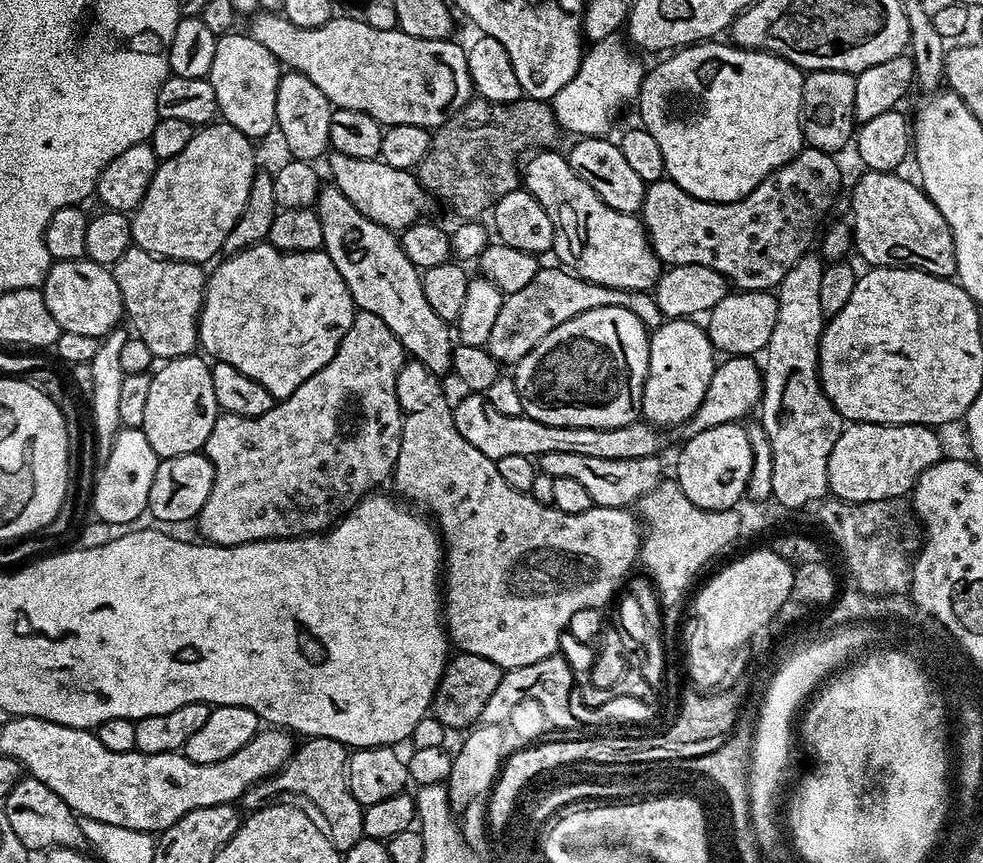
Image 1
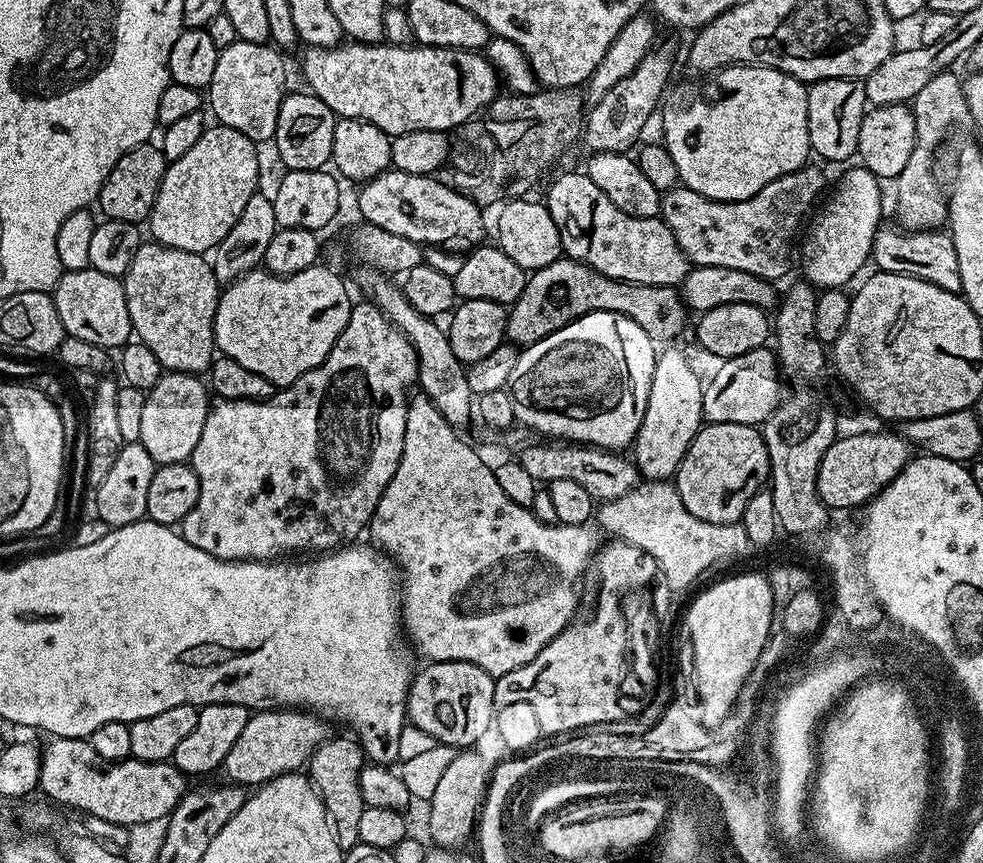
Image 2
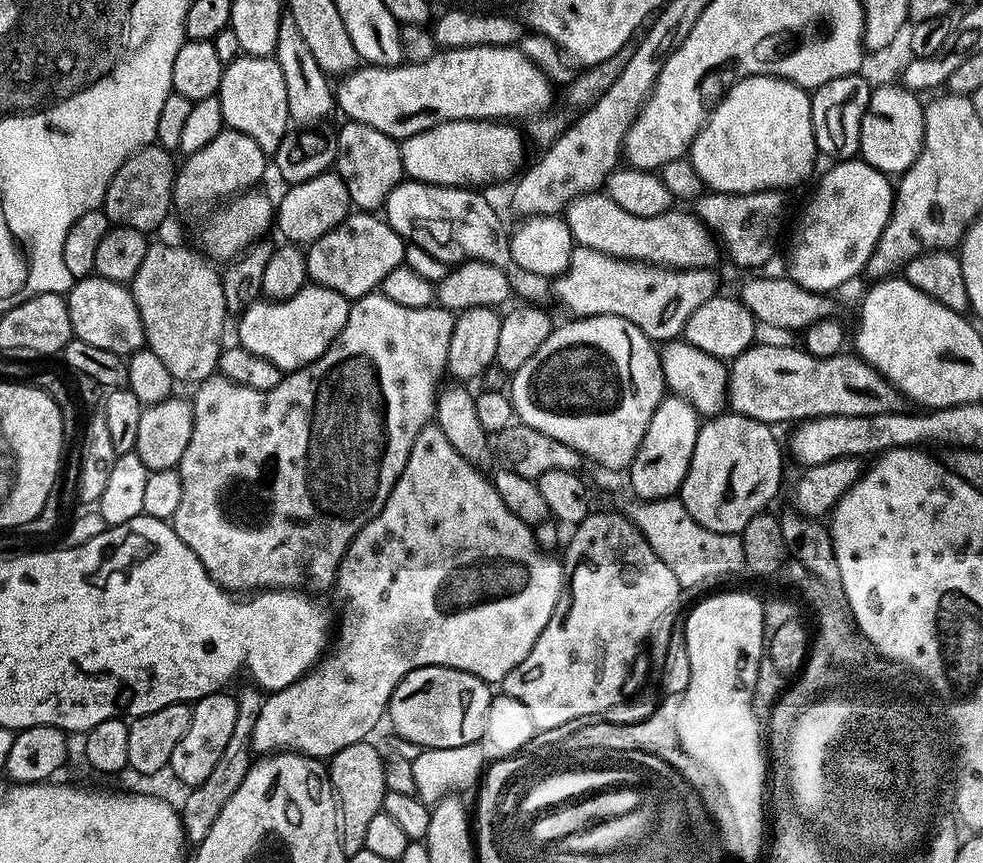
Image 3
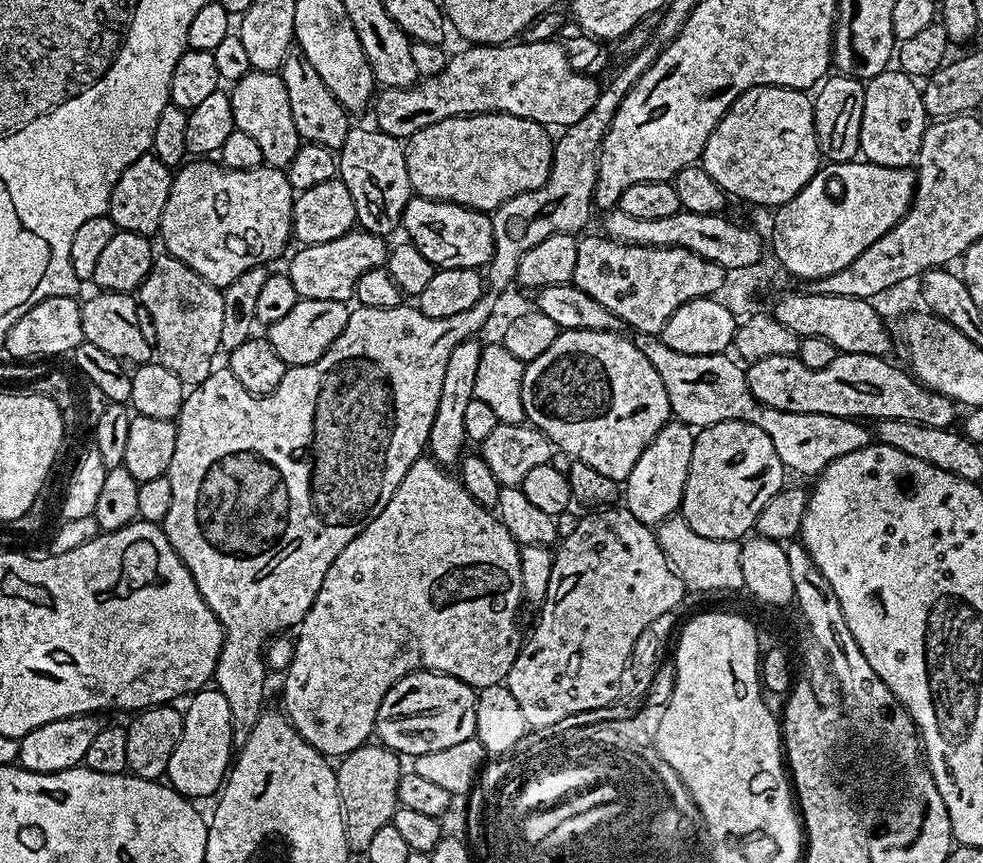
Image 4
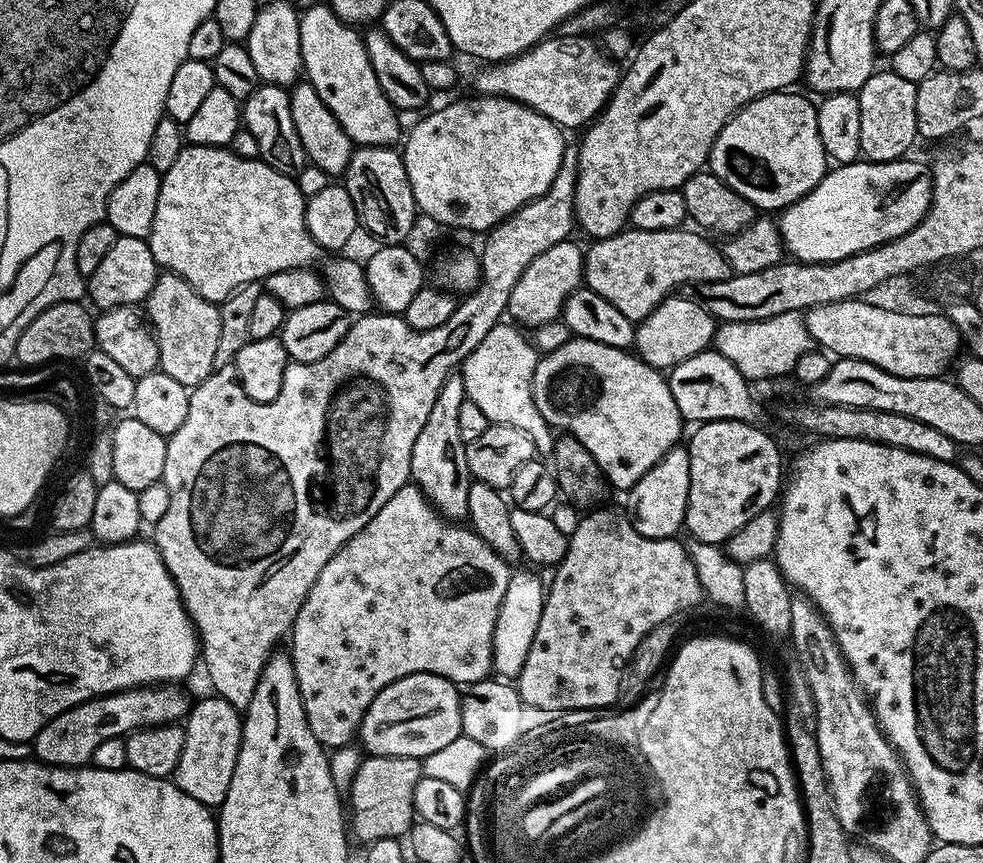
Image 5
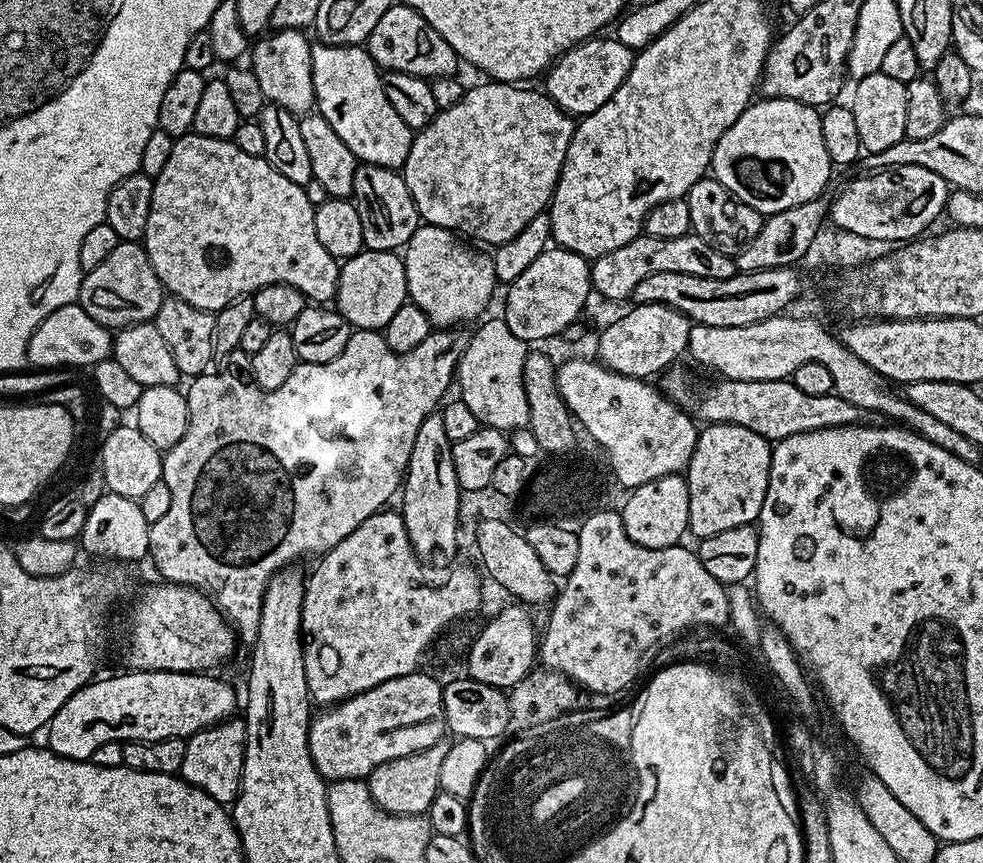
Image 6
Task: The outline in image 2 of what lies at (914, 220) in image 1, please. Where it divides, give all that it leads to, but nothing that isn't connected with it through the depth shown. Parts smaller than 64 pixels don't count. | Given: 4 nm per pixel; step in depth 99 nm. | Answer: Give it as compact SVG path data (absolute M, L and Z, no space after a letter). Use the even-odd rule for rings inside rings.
M882 226L872 243L871 259L881 272L913 276L930 282L942 290L962 293L962 270L958 270L958 250L954 250L951 235L944 230L909 232Z

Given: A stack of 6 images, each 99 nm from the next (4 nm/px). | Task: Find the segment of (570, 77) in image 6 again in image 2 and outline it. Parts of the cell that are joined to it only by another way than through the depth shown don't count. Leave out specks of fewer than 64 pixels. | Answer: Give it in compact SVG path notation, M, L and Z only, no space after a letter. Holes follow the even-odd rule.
M341 42L335 48L318 48L308 46L303 49L304 52L304 80L307 91L316 96L322 102L326 102L326 106L330 106L330 110L335 112L340 118L354 118L355 120L368 120L374 126L378 126L378 130L387 132L389 137L401 136L407 132L414 130L434 130L435 132L443 132L445 134L459 129L461 124L466 123L480 115L487 108L491 100L495 100L502 88L502 80L498 75L495 66L488 60L487 56L479 51L464 51L462 49L446 49L446 48L429 48L423 46L409 46L406 44L389 44L381 42L378 44L357 44L355 42Z

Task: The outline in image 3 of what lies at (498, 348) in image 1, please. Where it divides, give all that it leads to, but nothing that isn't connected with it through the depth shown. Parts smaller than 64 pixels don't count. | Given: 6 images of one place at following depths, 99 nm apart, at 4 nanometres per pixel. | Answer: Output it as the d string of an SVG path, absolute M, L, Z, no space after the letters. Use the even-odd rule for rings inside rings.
M573 247L566 270L555 277L550 292L576 318L617 316L634 322L653 342L675 341L683 333L690 314L718 294L712 268L659 268L635 260L619 260L598 250Z

